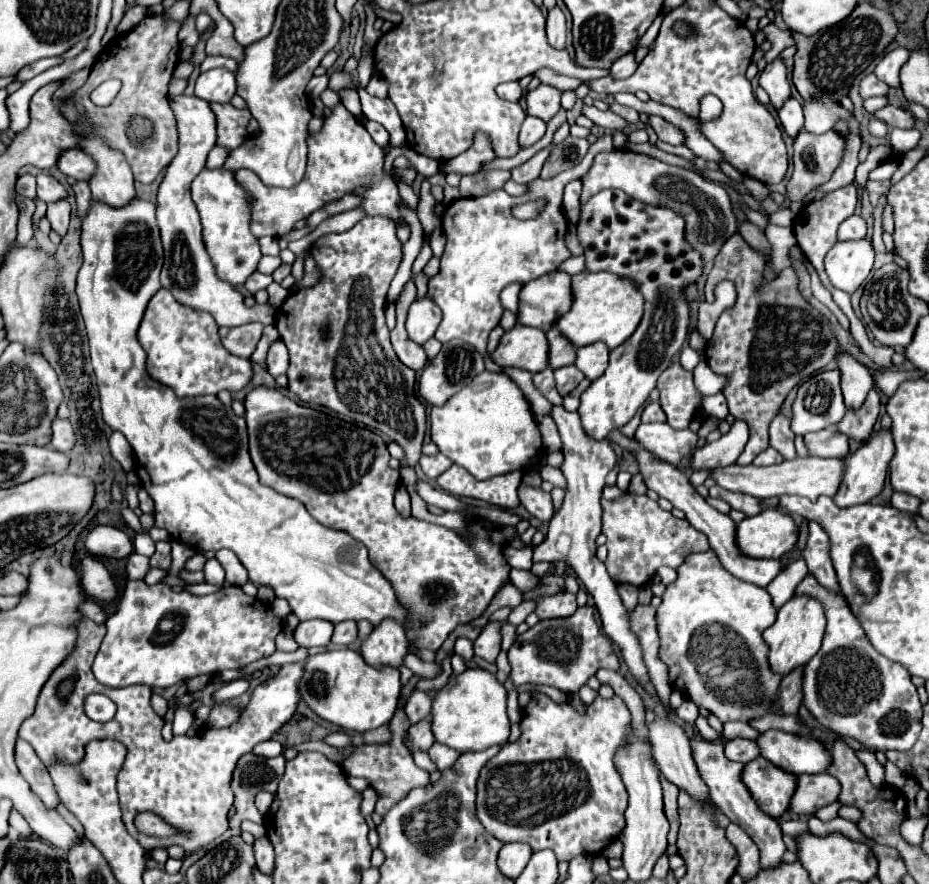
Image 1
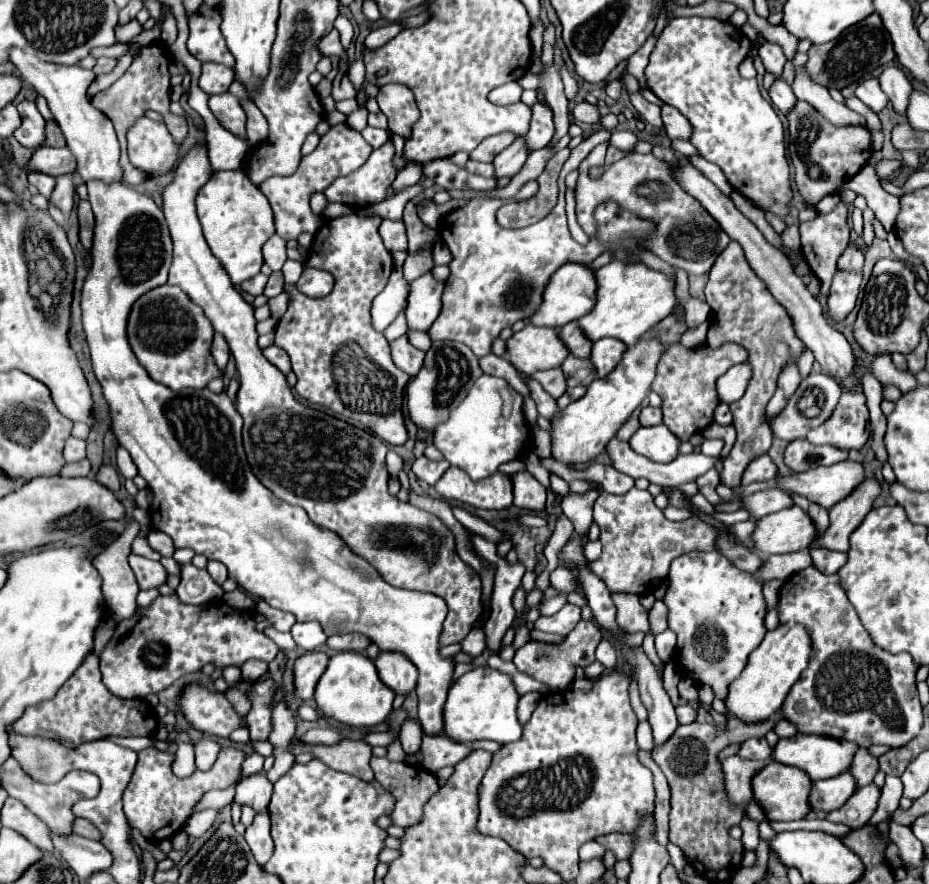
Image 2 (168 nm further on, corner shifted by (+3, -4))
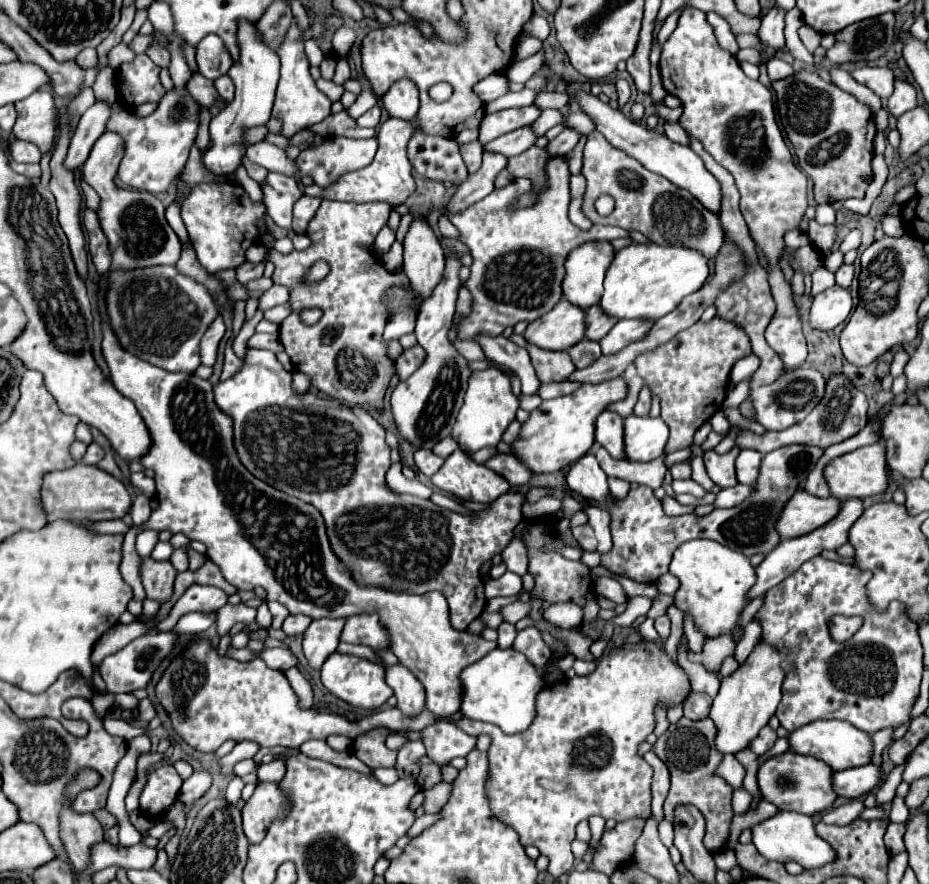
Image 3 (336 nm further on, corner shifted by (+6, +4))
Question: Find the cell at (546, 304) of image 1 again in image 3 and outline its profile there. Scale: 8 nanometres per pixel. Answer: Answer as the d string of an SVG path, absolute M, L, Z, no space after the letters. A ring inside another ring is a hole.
M589 242L575 248L567 258L567 274L563 280L563 296L581 308L599 304L603 296L603 278L607 266L615 258L609 242Z

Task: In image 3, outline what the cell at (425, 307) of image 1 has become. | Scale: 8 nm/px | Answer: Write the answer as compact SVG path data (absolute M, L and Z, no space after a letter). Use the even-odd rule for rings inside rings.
M419 216L411 222L403 240L403 258L403 270L409 276L411 286L423 296L429 296L443 276L445 260L439 238L427 218Z

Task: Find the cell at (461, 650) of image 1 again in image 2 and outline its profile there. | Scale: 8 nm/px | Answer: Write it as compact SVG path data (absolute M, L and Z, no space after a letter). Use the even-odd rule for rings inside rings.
M482 628L472 630L472 632L464 638L464 642L462 642L460 646L462 646L462 652L464 652L464 654L468 654L468 656L472 656L472 658L480 656L480 654L484 652L484 648L486 648L486 638L484 638Z

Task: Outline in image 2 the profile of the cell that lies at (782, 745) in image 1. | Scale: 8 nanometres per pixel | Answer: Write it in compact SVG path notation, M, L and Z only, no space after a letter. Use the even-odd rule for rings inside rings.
M798 734L794 738L782 738L772 750L772 760L784 764L784 766L798 766L800 770L806 770L810 780L822 780L822 778L832 778L848 770L854 752L858 746L852 742L842 742L826 736L808 736L808 734Z

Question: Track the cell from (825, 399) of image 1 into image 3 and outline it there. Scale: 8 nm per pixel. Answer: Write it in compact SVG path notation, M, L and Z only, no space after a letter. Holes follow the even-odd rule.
M813 368L785 370L775 382L749 392L755 410L755 422L759 422L765 430L785 430L801 422L817 406L817 402L823 398L823 390L825 378L817 370Z

